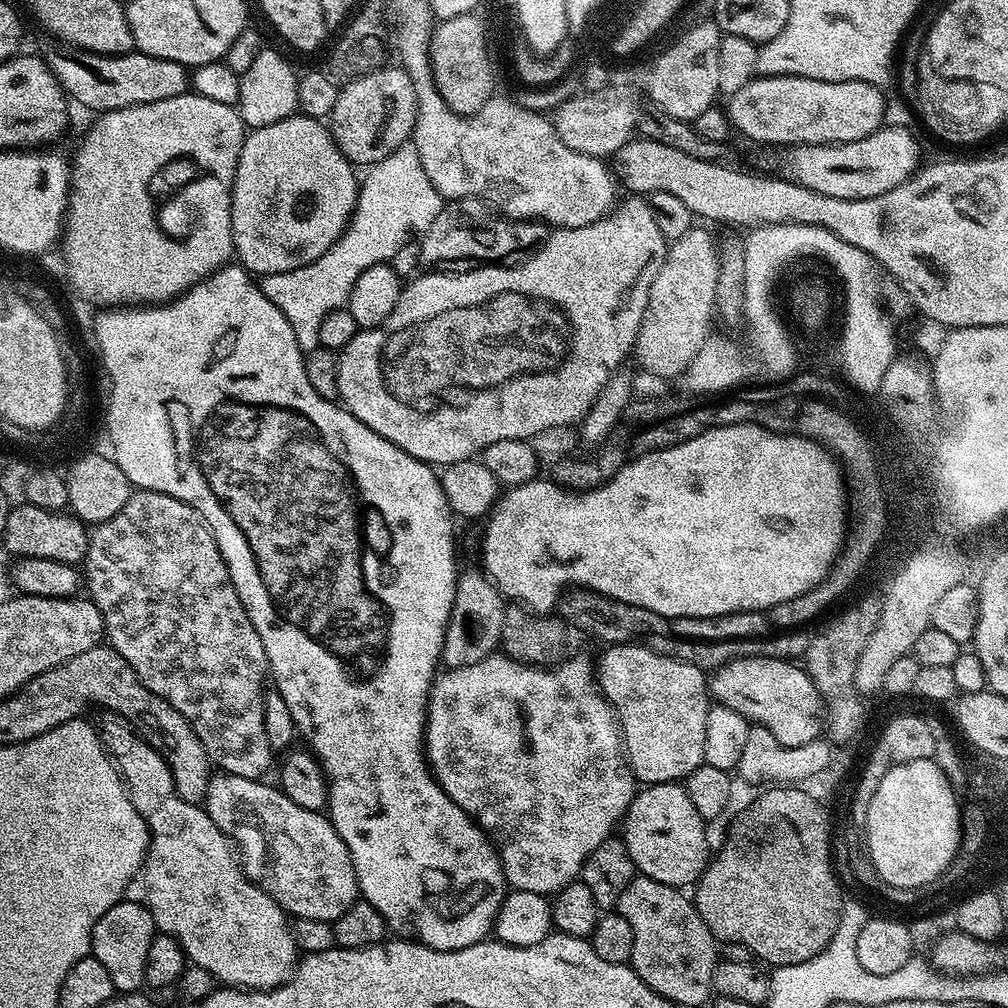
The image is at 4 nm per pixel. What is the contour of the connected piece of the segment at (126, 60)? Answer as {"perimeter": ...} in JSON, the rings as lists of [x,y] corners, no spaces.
{"perimeter":[[[61,43],[55,47],[42,52],[49,70],[58,78],[65,93],[75,103],[77,100],[82,107],[89,108],[92,114],[113,112],[146,102],[162,102],[162,98],[181,96],[190,88],[190,72],[185,65],[147,56],[139,50],[126,52],[122,56],[104,56],[101,52],[88,52],[84,48]]]}

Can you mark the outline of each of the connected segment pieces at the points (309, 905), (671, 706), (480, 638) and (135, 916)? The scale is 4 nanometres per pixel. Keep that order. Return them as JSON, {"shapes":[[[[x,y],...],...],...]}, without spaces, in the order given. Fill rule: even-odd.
{"shapes":[[[[220,772],[213,775],[202,807],[208,811],[210,818],[214,818],[218,830],[222,830],[232,841],[248,879],[270,898],[277,900],[289,917],[333,923],[346,914],[346,910],[350,910],[360,896],[350,850],[323,811],[306,810],[279,787],[271,788],[264,783],[263,779],[238,778],[229,772]]],[[[640,642],[630,644],[613,644],[603,649],[604,653],[594,664],[596,683],[601,694],[612,703],[616,712],[616,718],[620,721],[620,734],[624,738],[624,754],[628,757],[628,765],[632,775],[636,777],[641,785],[649,784],[674,784],[687,780],[689,774],[704,763],[704,747],[706,746],[706,714],[710,707],[710,680],[707,675],[702,674],[698,666],[691,665],[688,661],[675,660],[656,653],[650,647]]],[[[479,567],[468,568],[456,577],[456,597],[446,626],[440,651],[440,662],[445,669],[474,666],[482,658],[493,655],[501,647],[504,635],[505,597]]],[[[131,898],[119,900],[98,922],[92,931],[92,950],[90,955],[102,962],[103,968],[110,973],[110,982],[117,993],[138,992],[145,987],[146,954],[150,954],[152,939],[158,935],[154,918],[147,903]]]]}

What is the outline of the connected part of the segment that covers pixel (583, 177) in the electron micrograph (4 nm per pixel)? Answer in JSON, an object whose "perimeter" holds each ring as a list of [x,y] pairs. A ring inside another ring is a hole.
{"perimeter":[[[423,3],[420,4],[412,4],[409,6],[408,13],[404,16],[404,25],[396,32],[396,48],[394,44],[394,52],[395,55],[396,52],[400,55],[400,60],[398,60],[399,67],[403,68],[406,74],[410,74],[410,82],[414,86],[416,124],[412,128],[410,143],[418,150],[418,158],[422,158],[422,168],[426,170],[426,176],[430,178],[430,182],[434,182],[434,186],[439,190],[441,197],[447,198],[449,201],[479,198],[489,205],[495,206],[507,219],[539,220],[549,226],[555,226],[556,228],[588,228],[591,224],[598,222],[601,218],[608,215],[609,212],[613,211],[618,203],[618,195],[616,196],[616,192],[618,193],[618,181],[611,167],[609,167],[601,157],[578,154],[578,150],[570,150],[570,146],[566,146],[566,142],[562,142],[562,138],[558,138],[558,134],[554,130],[551,119],[549,119],[547,115],[520,108],[519,105],[516,104],[515,99],[508,97],[507,100],[506,97],[500,96],[500,94],[493,95],[492,98],[472,116],[460,116],[443,101],[442,94],[436,89],[435,80],[432,77],[431,54],[429,52],[429,40],[432,37],[434,17]]]}

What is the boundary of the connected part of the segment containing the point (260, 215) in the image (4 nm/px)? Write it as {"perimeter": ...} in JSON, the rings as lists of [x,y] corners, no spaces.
{"perimeter":[[[293,114],[274,126],[251,129],[244,137],[232,187],[232,246],[234,256],[257,277],[282,274],[306,266],[326,250],[336,248],[352,219],[358,195],[358,172],[338,150],[327,123]]]}

